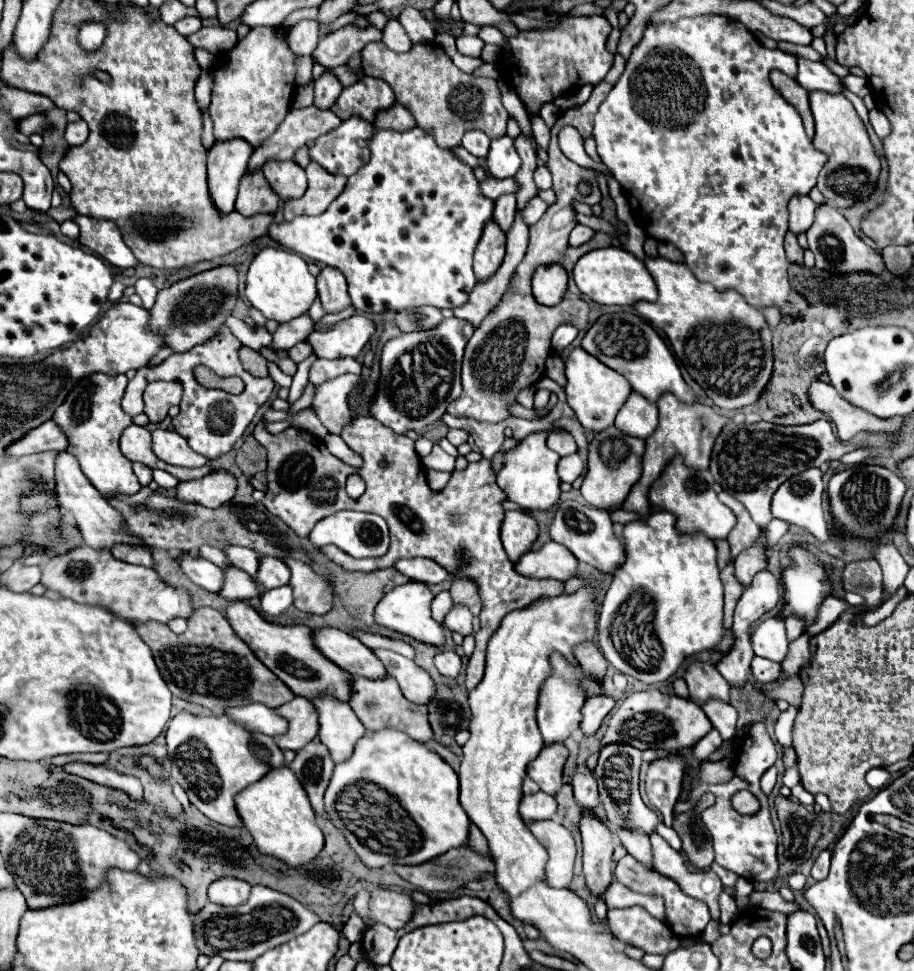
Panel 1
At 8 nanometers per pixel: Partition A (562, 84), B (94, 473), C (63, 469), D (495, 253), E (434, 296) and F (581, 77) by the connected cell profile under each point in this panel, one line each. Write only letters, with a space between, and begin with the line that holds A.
A F
B
C
D
E

